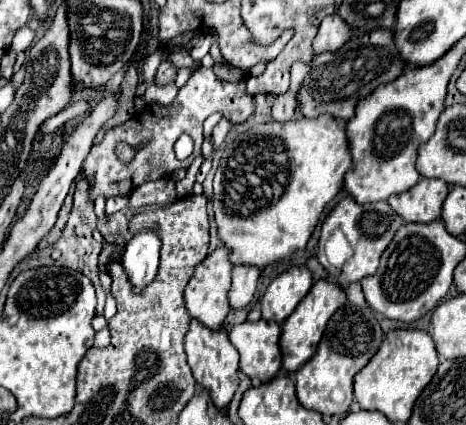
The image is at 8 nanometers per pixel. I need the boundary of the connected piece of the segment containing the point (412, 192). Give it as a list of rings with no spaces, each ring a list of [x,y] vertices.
[[[421,179],[411,189],[391,195],[389,205],[407,223],[429,223],[441,215],[449,185],[441,179]]]

